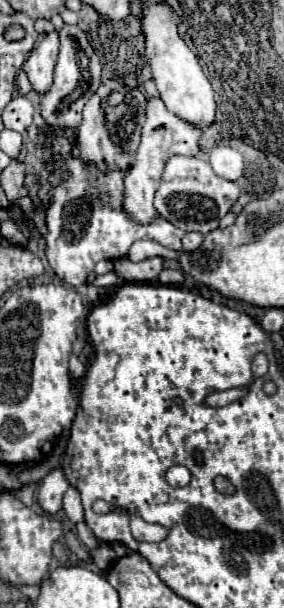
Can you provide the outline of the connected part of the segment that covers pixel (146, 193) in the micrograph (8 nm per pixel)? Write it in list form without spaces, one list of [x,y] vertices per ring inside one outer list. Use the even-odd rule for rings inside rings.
[[[159,98],[147,100],[147,120],[141,134],[141,144],[137,150],[135,166],[125,176],[125,190],[123,190],[123,210],[129,214],[129,218],[137,224],[151,224],[157,220],[157,212],[153,208],[153,196],[159,186],[159,178],[163,172],[163,162],[171,154],[183,154],[183,156],[195,156],[199,154],[199,142],[201,130],[195,130],[193,126],[187,126],[181,118],[175,118]]]

